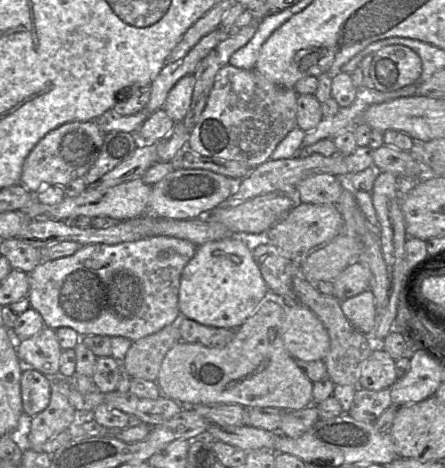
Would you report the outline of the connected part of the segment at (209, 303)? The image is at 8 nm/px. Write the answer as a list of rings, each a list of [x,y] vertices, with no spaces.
[[[234,235],[218,241],[210,241],[197,246],[194,256],[182,270],[180,277],[178,308],[183,317],[202,325],[238,329],[265,301],[268,287],[255,263],[251,250],[243,240]]]

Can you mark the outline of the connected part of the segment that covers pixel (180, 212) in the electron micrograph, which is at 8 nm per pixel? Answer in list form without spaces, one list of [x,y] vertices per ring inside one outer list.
[[[175,170],[151,186],[147,215],[176,220],[204,217],[233,193],[237,183],[210,170]]]

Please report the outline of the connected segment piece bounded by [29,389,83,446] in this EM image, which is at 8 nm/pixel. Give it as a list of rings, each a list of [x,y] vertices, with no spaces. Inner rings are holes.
[[[53,389],[48,406],[31,418],[29,439],[32,446],[43,443],[67,430],[80,417],[83,417],[83,415],[75,410],[67,397],[57,389]]]

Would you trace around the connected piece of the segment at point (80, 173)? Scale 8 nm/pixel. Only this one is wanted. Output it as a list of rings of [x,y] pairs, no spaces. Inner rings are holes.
[[[95,121],[69,122],[51,130],[25,159],[20,183],[35,194],[44,186],[65,186],[73,180],[83,178],[100,154],[104,134]]]

